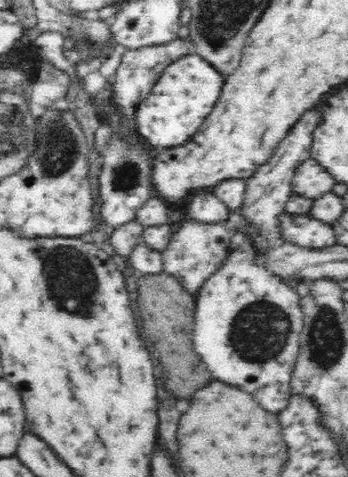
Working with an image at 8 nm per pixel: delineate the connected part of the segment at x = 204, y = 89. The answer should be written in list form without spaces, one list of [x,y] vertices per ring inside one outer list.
[[[188,54],[173,62],[157,80],[153,92],[135,110],[137,130],[143,138],[147,138],[147,146],[169,148],[187,142],[209,116],[213,102],[219,98],[221,86],[223,76],[217,74],[217,70],[213,70],[213,66],[209,66],[209,62],[205,62],[201,56]]]

